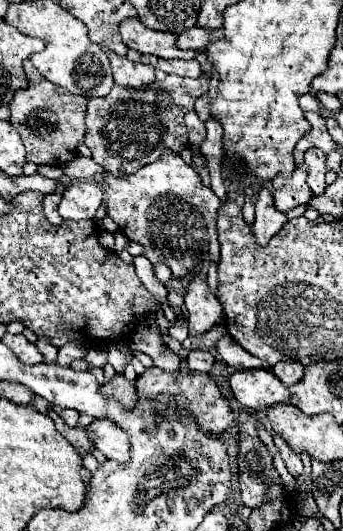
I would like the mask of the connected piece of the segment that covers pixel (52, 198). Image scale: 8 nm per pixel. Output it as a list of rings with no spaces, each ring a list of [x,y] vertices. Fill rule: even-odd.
[[[51,193],[51,195],[45,195],[45,199],[43,199],[43,211],[45,211],[49,223],[53,223],[53,225],[61,225],[63,223],[61,215],[57,213],[59,201],[61,201],[61,193]]]

